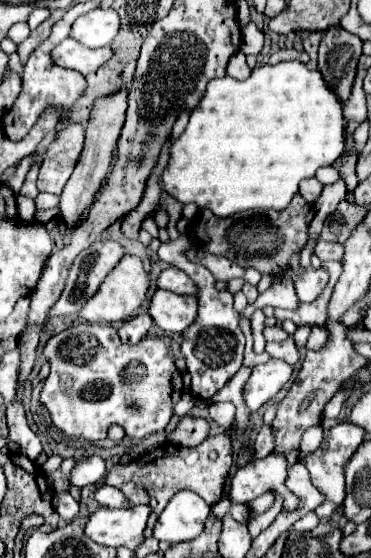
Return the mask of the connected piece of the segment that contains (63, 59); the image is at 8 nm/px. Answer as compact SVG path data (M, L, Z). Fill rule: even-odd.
M68 38L64 42L60 42L54 50L52 50L52 60L62 66L62 68L70 68L76 70L80 74L90 74L96 72L96 68L100 68L102 64L106 64L112 58L112 48L104 46L104 48L84 48L80 42Z

